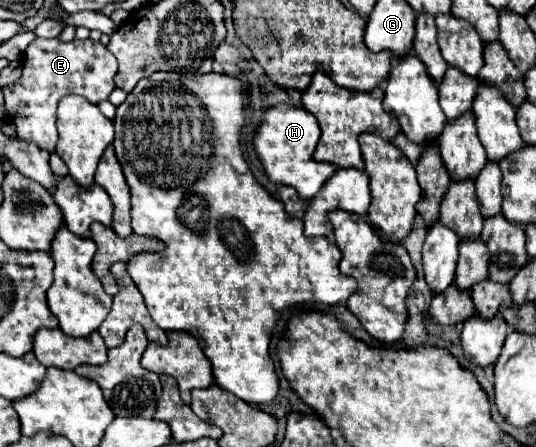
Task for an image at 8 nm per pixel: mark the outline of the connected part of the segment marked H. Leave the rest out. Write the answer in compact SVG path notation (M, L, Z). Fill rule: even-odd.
M279 104L265 112L263 122L255 136L255 150L259 160L265 166L265 172L273 184L285 184L297 190L297 194L305 200L311 200L323 184L335 174L335 166L329 162L315 162L313 152L319 140L317 118L309 114L305 108L297 108L291 104Z

